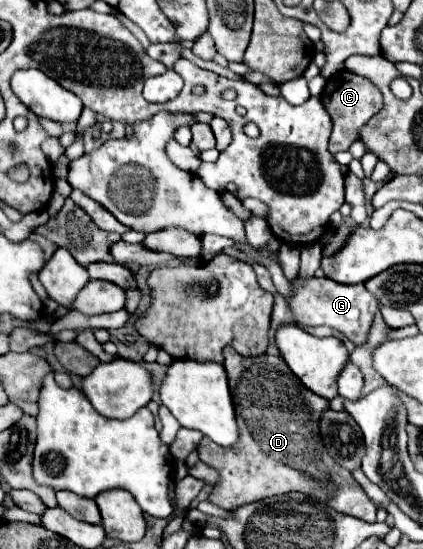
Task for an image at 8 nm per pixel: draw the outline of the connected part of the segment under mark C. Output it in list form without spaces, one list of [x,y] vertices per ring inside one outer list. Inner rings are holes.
[[[338,71],[328,79],[326,89],[322,93],[322,103],[332,119],[330,153],[338,153],[338,151],[346,151],[358,139],[360,127],[368,123],[368,119],[382,109],[382,93],[372,81],[350,71]]]

